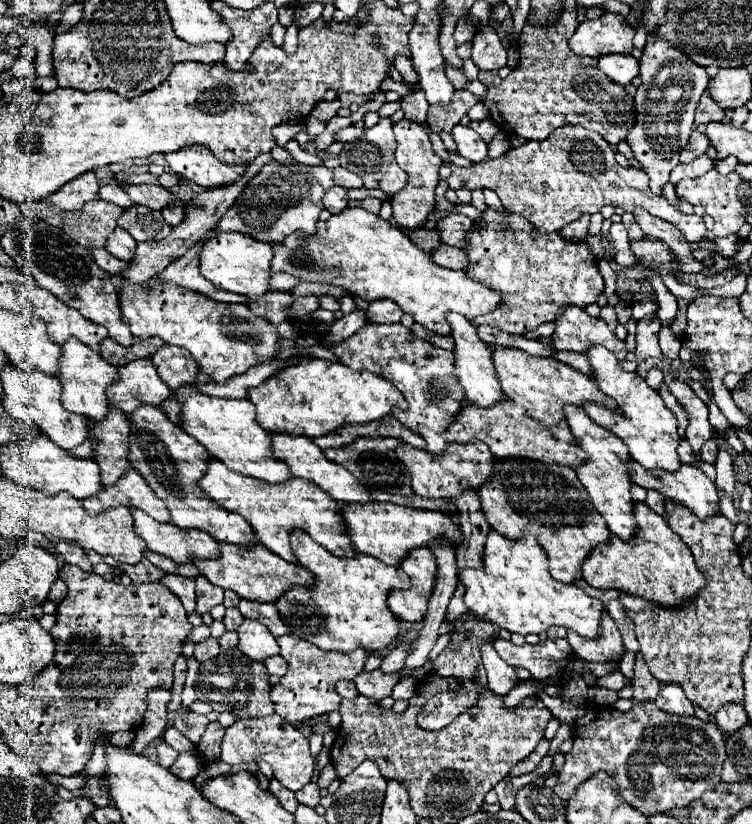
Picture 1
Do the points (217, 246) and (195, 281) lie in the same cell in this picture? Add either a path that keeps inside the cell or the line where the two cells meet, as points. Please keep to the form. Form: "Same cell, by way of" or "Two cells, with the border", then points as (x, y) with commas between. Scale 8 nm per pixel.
Two cells, with the border (200, 245), (199, 270), (202, 277), (210, 281), (216, 289), (238, 294), (247, 297), (249, 300)

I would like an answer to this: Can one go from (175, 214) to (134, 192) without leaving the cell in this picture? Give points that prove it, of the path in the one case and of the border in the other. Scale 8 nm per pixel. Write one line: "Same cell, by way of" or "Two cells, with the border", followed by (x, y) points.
Two cells, with the border (160, 210), (162, 210), (165, 206), (174, 204), (176, 199)

